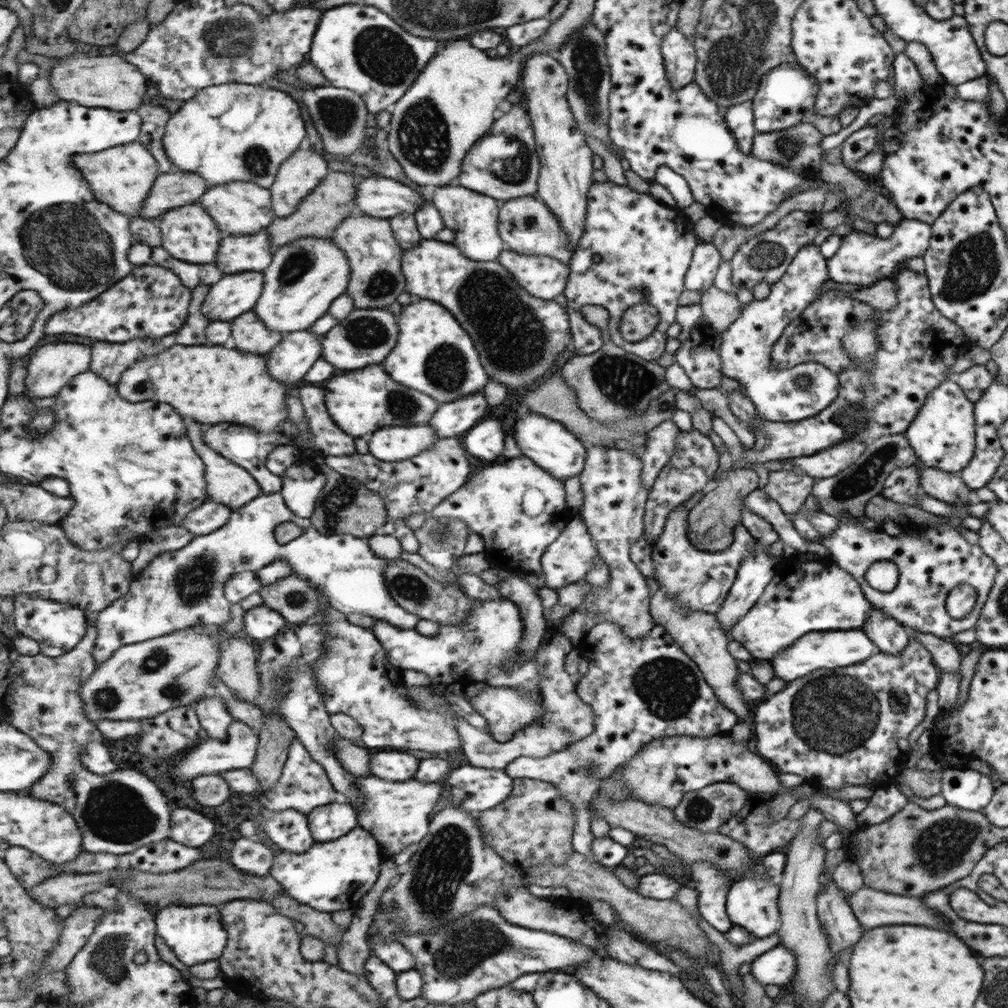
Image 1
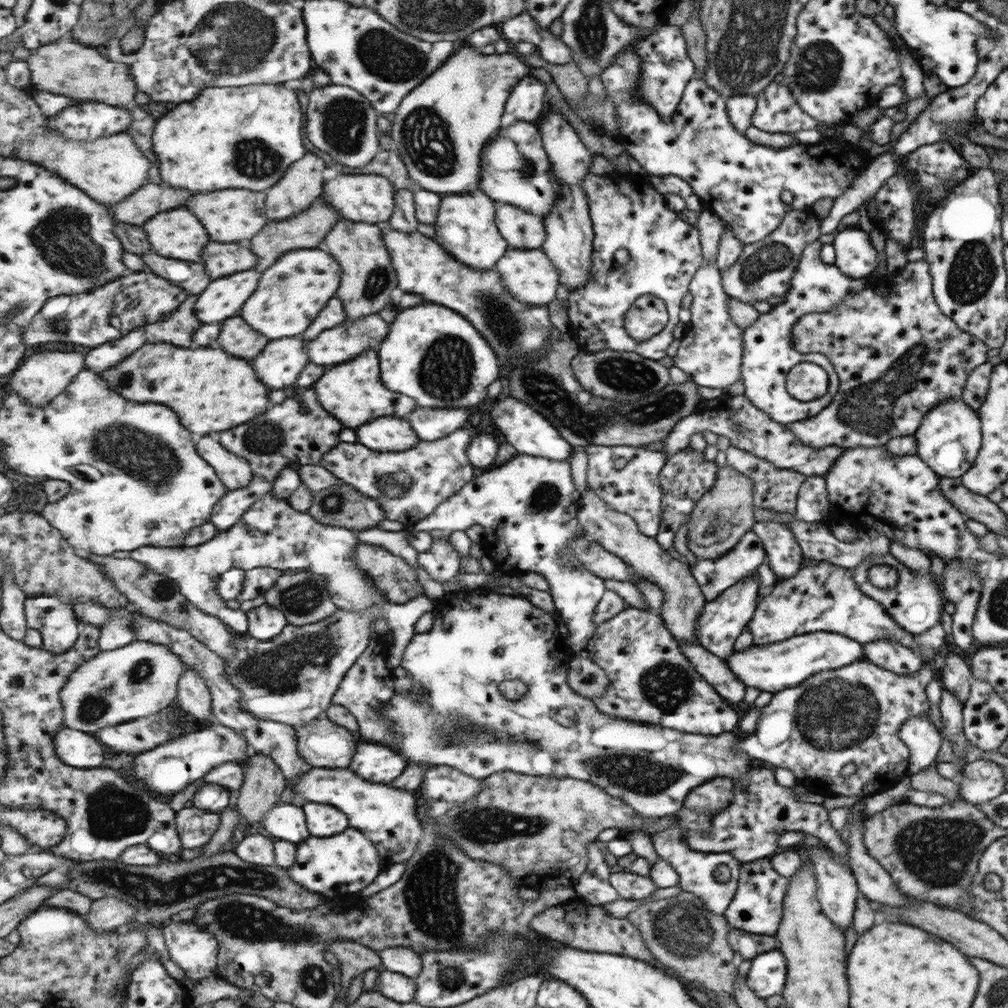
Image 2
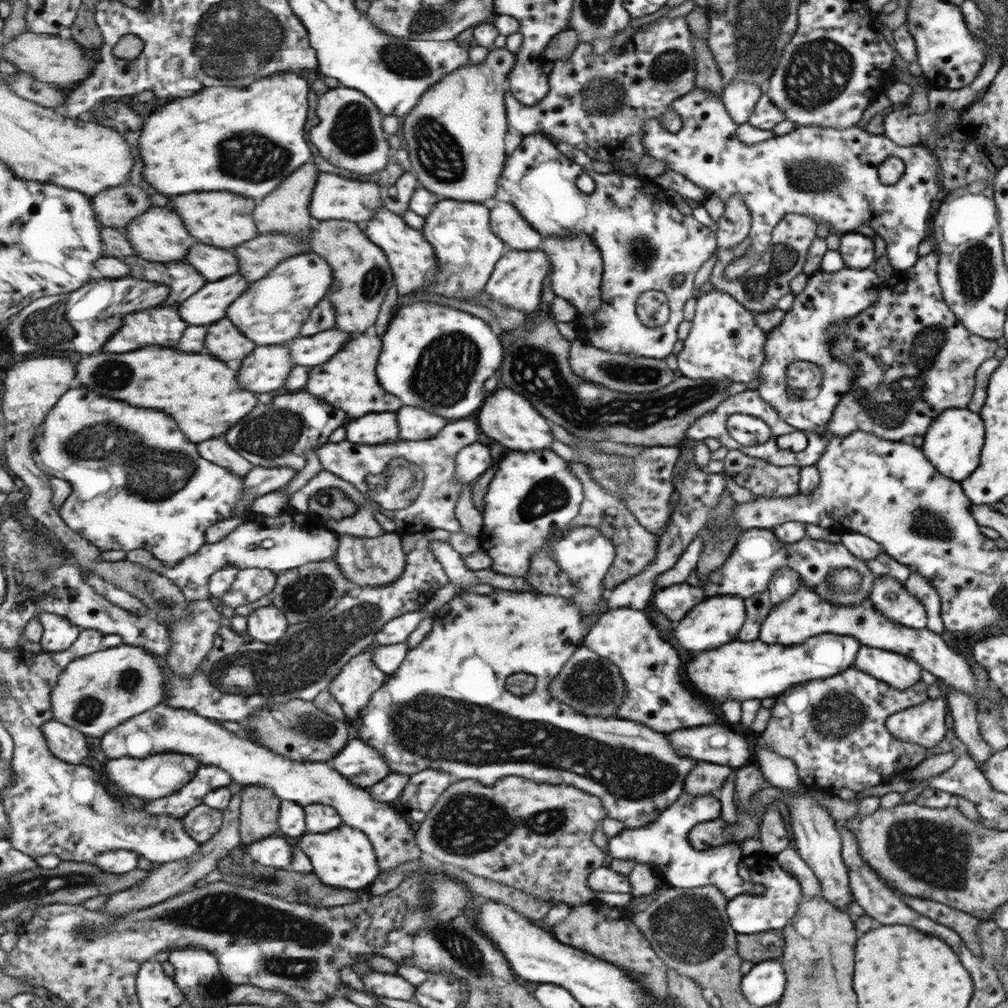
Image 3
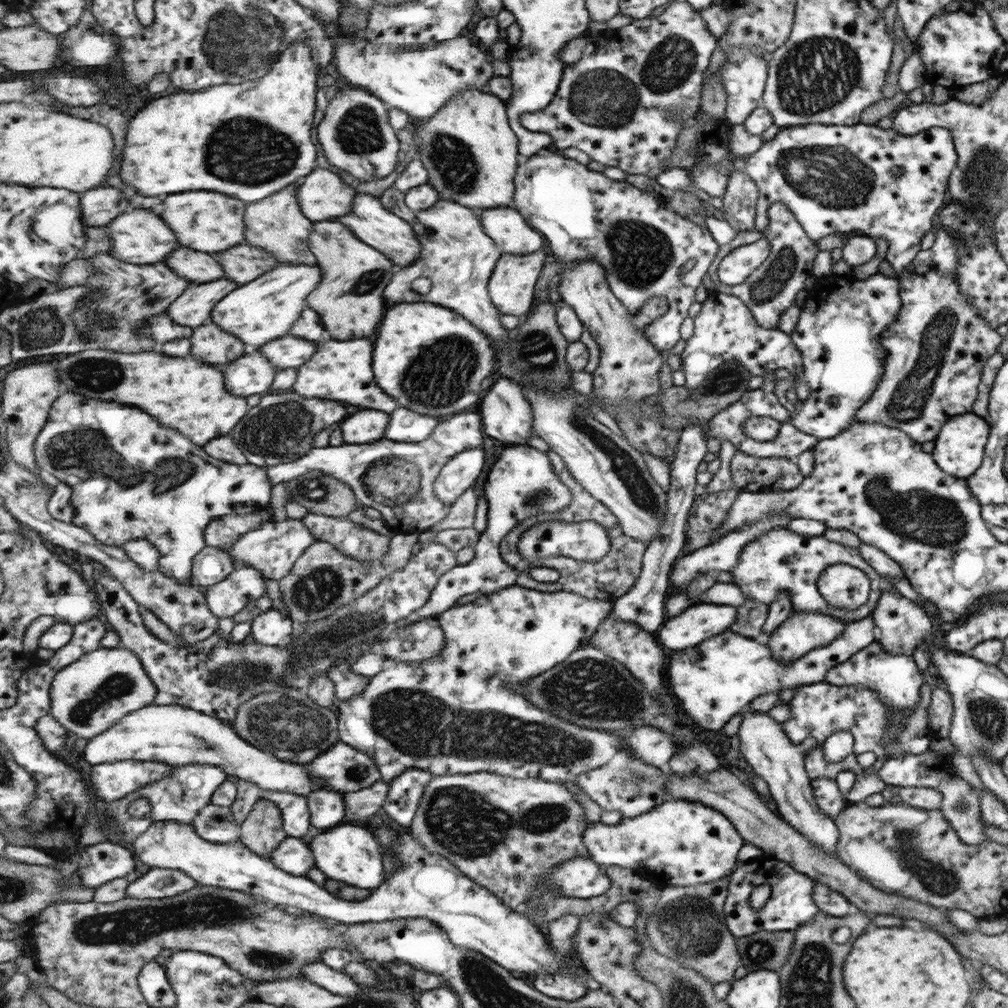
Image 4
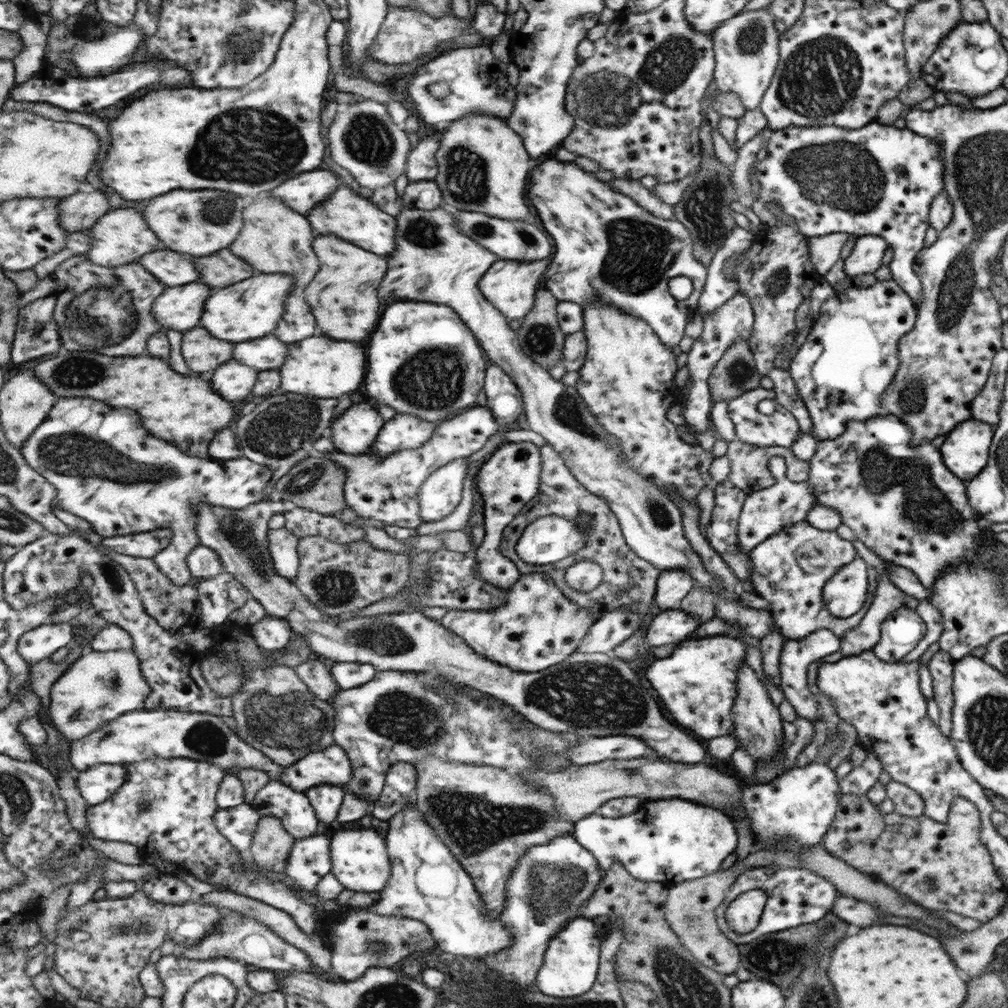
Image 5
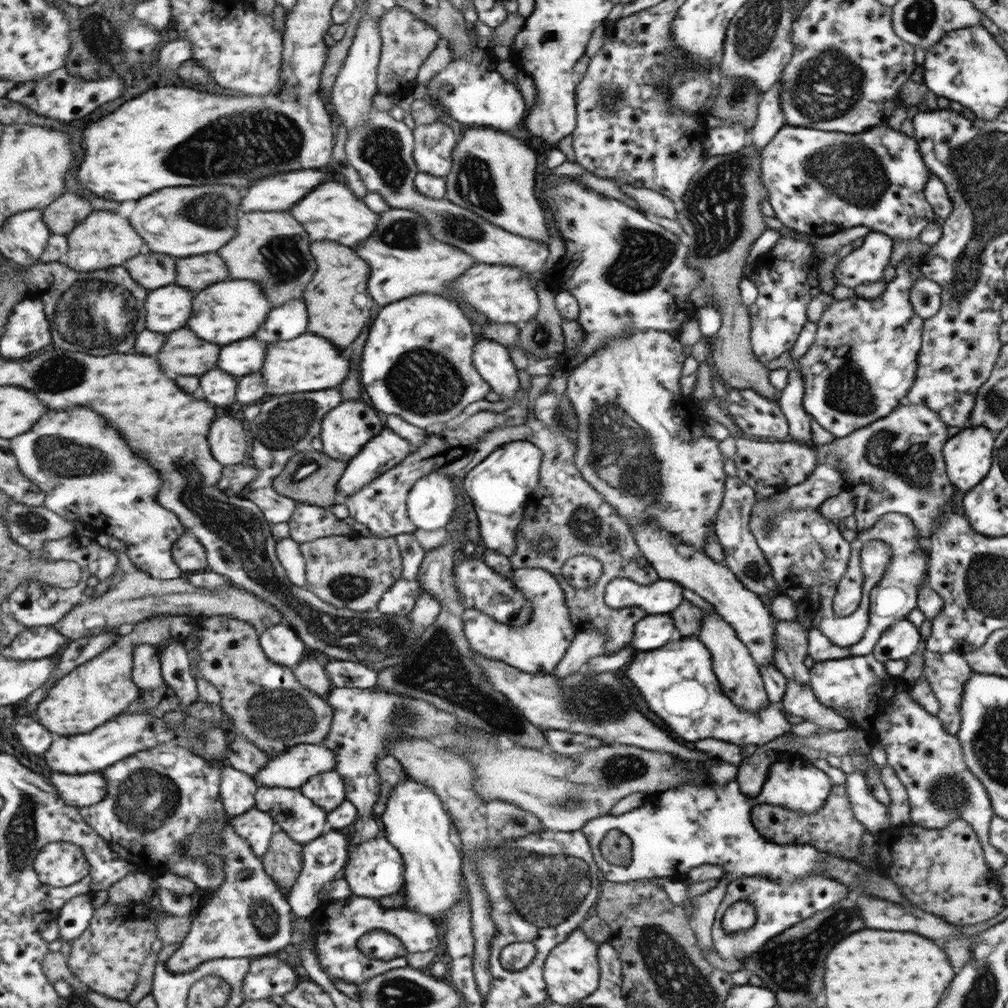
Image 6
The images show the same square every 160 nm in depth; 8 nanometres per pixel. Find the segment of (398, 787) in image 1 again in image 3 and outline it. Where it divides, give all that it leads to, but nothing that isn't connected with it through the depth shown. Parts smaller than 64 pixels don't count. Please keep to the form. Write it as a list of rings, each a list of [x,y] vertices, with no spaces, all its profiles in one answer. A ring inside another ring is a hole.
[[[161,704],[129,721],[113,728],[101,739],[101,750],[109,758],[121,756],[147,758],[155,754],[179,752],[193,756],[205,766],[219,766],[232,774],[235,784],[241,786],[263,786],[276,792],[280,800],[293,801],[304,807],[311,804],[327,804],[338,810],[346,825],[359,829],[370,836],[381,871],[388,871],[399,864],[419,859],[422,854],[416,843],[416,832],[407,822],[406,816],[395,806],[379,802],[369,790],[355,786],[343,773],[333,768],[331,763],[293,761],[245,740],[225,729],[220,722],[215,724],[209,718],[199,716],[193,710],[175,708]]]

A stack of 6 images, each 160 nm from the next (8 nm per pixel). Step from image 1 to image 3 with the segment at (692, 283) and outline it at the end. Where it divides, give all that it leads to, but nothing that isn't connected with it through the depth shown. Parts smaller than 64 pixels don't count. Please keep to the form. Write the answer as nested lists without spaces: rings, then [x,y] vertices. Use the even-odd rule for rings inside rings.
[[[711,288],[695,300],[695,314],[690,322],[690,329],[683,340],[681,350],[676,355],[677,369],[681,376],[692,380],[731,381],[731,383],[748,383],[759,376],[759,365],[764,359],[763,343],[766,334],[753,323],[753,314],[741,307],[730,294]]]

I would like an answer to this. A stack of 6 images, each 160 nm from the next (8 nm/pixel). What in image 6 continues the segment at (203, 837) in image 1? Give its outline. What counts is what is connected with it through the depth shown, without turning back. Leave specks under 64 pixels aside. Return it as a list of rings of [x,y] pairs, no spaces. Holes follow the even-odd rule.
[[[256,806],[245,815],[233,816],[232,825],[239,836],[248,840],[252,850],[255,850],[255,855],[261,858],[269,852],[273,835],[281,830],[271,814],[259,810]]]

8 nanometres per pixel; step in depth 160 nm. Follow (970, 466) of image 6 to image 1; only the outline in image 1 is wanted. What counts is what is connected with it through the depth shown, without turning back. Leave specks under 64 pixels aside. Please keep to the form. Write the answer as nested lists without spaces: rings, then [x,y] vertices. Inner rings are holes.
[[[953,379],[943,380],[943,384],[935,388],[931,396],[926,397],[927,404],[919,409],[919,416],[914,416],[911,428],[906,428],[907,432],[902,433],[903,439],[913,449],[921,466],[950,473],[961,471],[970,462],[970,458],[973,458],[975,450],[974,403]]]

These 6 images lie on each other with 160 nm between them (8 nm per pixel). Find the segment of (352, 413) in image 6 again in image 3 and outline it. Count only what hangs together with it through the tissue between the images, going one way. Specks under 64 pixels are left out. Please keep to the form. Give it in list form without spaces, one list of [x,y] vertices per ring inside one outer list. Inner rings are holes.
[[[381,412],[381,414],[367,414],[359,420],[353,420],[347,426],[347,440],[355,440],[357,444],[387,444],[397,442],[402,436],[397,414]]]

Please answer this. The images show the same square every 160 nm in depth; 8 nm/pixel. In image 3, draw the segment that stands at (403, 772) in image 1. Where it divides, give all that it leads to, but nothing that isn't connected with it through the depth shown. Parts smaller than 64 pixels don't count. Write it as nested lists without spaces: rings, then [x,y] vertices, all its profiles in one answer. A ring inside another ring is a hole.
[[[355,737],[349,740],[347,747],[332,760],[331,765],[359,788],[381,783],[392,773],[391,766],[379,750]]]

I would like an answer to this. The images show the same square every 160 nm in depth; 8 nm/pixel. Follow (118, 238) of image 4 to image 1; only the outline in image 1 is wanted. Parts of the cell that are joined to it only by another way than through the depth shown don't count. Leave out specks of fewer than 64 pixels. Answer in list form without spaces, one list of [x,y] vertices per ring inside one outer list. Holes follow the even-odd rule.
[[[191,204],[191,206],[175,207],[175,210],[167,211],[167,214],[161,218],[159,222],[163,228],[162,246],[171,252],[171,256],[194,264],[210,264],[217,260],[223,234],[204,206]]]

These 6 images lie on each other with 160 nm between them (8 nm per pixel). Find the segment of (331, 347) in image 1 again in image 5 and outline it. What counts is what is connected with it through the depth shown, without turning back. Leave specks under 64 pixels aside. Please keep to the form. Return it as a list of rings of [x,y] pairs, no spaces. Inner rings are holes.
[[[274,334],[236,343],[235,358],[257,370],[275,370],[285,364],[290,346]]]

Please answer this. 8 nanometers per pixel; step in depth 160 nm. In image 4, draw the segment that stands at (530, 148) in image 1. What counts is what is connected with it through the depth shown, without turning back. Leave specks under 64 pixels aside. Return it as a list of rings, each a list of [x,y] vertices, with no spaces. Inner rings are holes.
[[[549,149],[532,154],[523,163],[519,163],[518,172],[514,176],[513,201],[514,208],[522,213],[526,223],[549,242],[549,248],[559,264],[558,271],[548,284],[551,304],[558,305],[562,300],[558,296],[561,272],[571,264],[591,260],[603,268],[603,276],[610,291],[631,315],[637,314],[651,298],[661,298],[667,302],[667,311],[657,321],[644,326],[644,337],[655,349],[659,352],[669,350],[679,340],[679,324],[687,316],[687,308],[695,302],[693,296],[695,289],[699,288],[699,280],[720,252],[717,242],[706,227],[683,218],[673,210],[657,206],[653,196],[627,182],[611,181],[603,173],[587,169],[586,165],[576,160],[551,154]],[[687,260],[693,260],[695,264],[689,272],[681,275],[680,268]]]

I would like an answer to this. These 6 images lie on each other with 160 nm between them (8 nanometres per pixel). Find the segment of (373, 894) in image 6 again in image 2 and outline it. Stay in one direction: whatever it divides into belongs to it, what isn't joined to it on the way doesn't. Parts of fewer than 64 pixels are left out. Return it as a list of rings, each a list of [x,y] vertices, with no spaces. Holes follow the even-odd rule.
[[[358,828],[329,837],[311,835],[297,847],[297,862],[288,869],[290,877],[311,892],[318,892],[329,899],[343,898],[375,882],[381,874],[382,860],[374,841]]]

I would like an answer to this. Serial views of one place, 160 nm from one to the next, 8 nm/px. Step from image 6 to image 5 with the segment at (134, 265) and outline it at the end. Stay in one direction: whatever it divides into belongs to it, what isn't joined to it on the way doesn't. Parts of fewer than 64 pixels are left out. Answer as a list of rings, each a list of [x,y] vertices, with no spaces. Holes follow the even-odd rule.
[[[159,250],[153,252],[151,256],[145,256],[141,262],[138,262],[147,270],[147,272],[155,272],[155,276],[159,276],[157,280],[161,284],[169,287],[183,286],[183,284],[191,284],[199,281],[201,274],[195,268],[193,260],[185,258],[183,254],[175,252],[175,250]]]

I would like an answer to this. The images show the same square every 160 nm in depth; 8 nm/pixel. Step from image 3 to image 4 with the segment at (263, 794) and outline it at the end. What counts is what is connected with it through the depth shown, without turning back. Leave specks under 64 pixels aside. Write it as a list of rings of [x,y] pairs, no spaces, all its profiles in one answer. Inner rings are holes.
[[[261,797],[241,825],[240,840],[255,854],[269,858],[287,837],[279,805]]]

